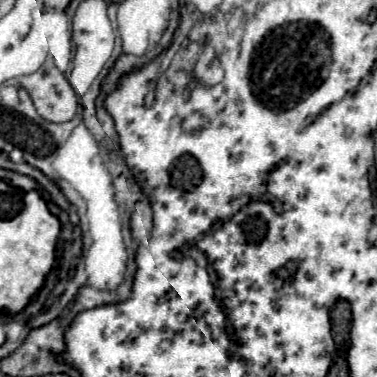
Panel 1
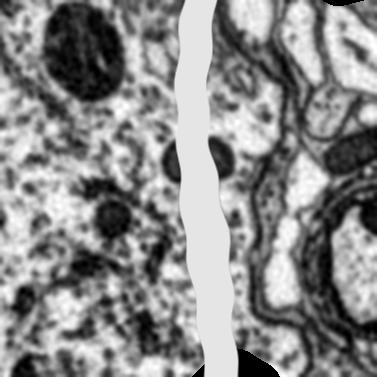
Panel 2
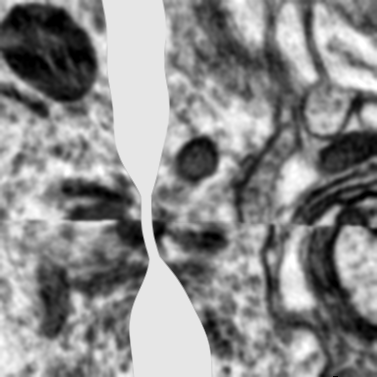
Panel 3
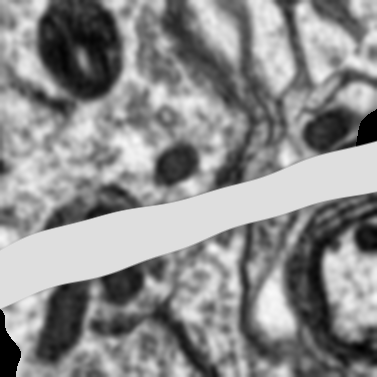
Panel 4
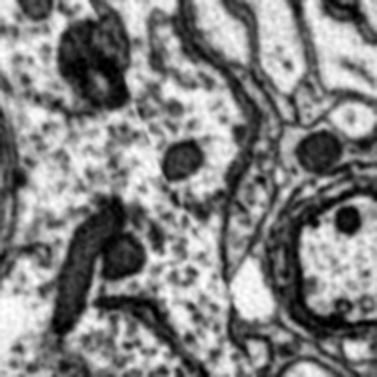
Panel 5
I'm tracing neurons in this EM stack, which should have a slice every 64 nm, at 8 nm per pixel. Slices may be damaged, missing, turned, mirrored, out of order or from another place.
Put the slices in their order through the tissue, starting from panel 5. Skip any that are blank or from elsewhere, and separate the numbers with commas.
5, 4, 3, 2, 1

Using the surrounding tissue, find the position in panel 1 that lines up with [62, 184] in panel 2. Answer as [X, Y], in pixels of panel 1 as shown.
[304, 197]

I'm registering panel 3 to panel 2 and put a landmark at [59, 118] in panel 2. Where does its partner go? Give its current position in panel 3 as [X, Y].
[43, 117]

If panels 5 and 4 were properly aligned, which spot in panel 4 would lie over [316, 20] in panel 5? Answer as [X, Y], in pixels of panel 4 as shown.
[307, 25]

